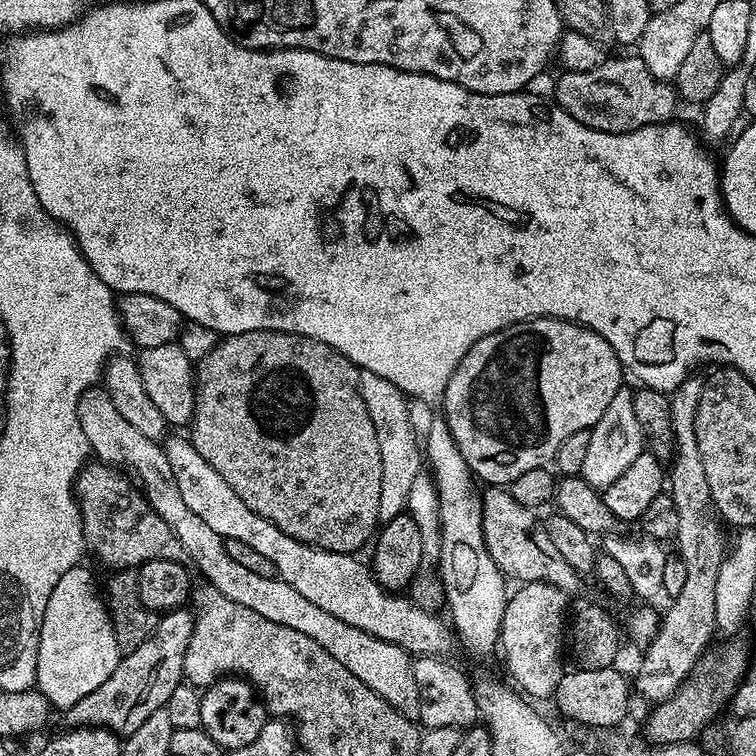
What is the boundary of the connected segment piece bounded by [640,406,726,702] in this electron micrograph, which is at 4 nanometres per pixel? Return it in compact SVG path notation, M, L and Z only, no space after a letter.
M672 406L669 412L672 419L674 451L671 455L670 471L667 473L666 480L670 485L674 506L678 506L678 534L674 547L686 566L686 582L680 593L671 597L669 604L672 605L659 617L656 636L643 649L644 657L640 660L640 688L644 691L645 698L652 700L651 702L665 700L676 693L684 679L695 670L700 657L713 643L712 635L717 635L718 632L714 614L714 586L718 586L718 570L726 555L726 536L724 540L723 532L725 529L722 527L721 521L714 515L710 486L706 482L706 470L702 470L702 454L698 454L698 438L694 434L696 409L692 406L688 406L688 408Z

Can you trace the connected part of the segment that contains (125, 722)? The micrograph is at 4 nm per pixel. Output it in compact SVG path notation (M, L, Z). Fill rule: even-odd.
M187 607L177 608L174 612L165 612L159 617L152 636L138 646L138 650L123 653L110 678L94 690L94 694L86 694L82 702L70 706L63 713L68 728L108 728L117 736L126 738L150 718L150 714L158 707L161 699L160 688L156 685L156 671L164 664L165 697L174 694L174 686L178 678L184 676L186 652L190 646L190 638L194 630L194 616Z

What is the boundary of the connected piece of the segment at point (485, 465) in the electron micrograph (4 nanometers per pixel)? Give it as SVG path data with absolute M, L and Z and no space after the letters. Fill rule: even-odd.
M549 316L523 320L470 346L446 386L442 415L475 479L485 480L483 483L488 486L507 486L514 478L526 474L526 470L555 461L558 446L570 434L586 432L595 426L622 387L620 372L618 354L594 330Z

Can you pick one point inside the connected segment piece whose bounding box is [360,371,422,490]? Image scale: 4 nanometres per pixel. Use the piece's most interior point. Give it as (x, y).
(401, 457)

